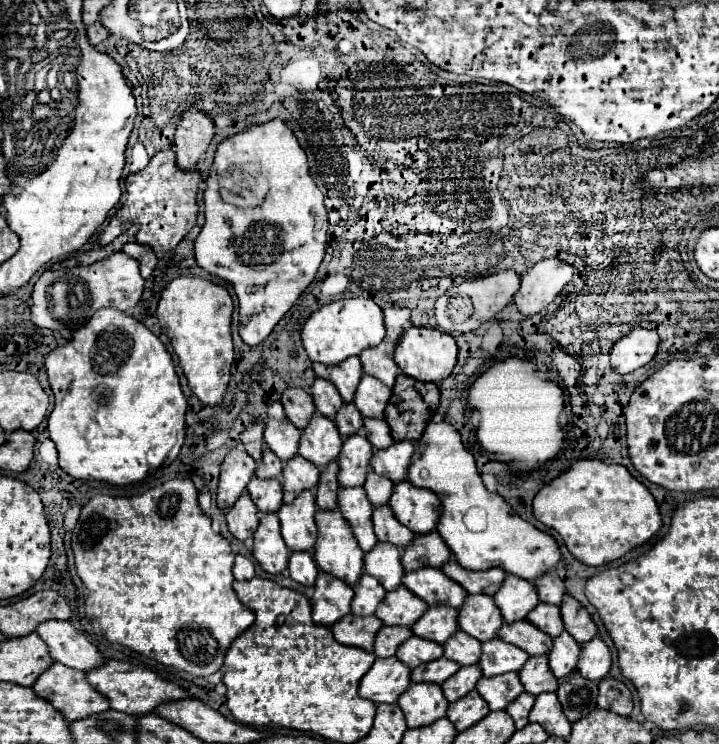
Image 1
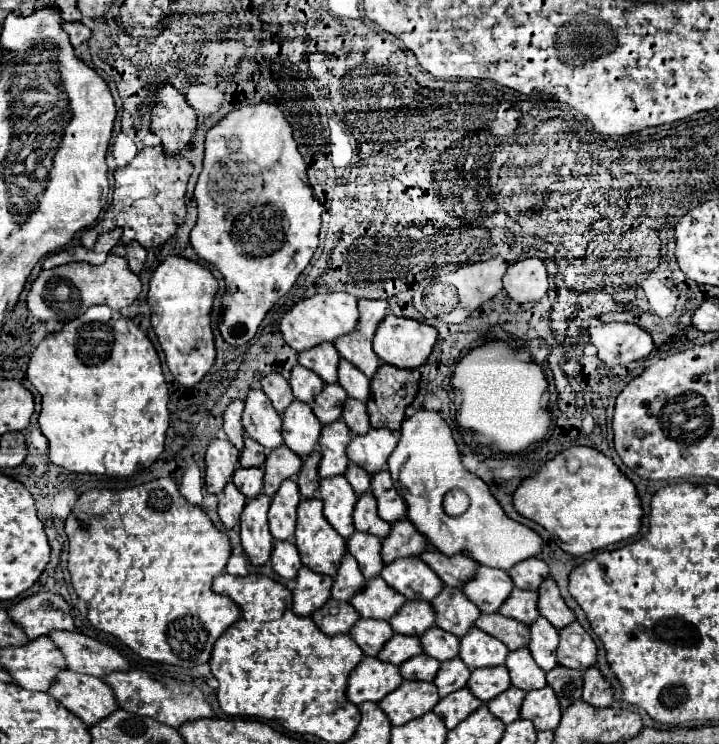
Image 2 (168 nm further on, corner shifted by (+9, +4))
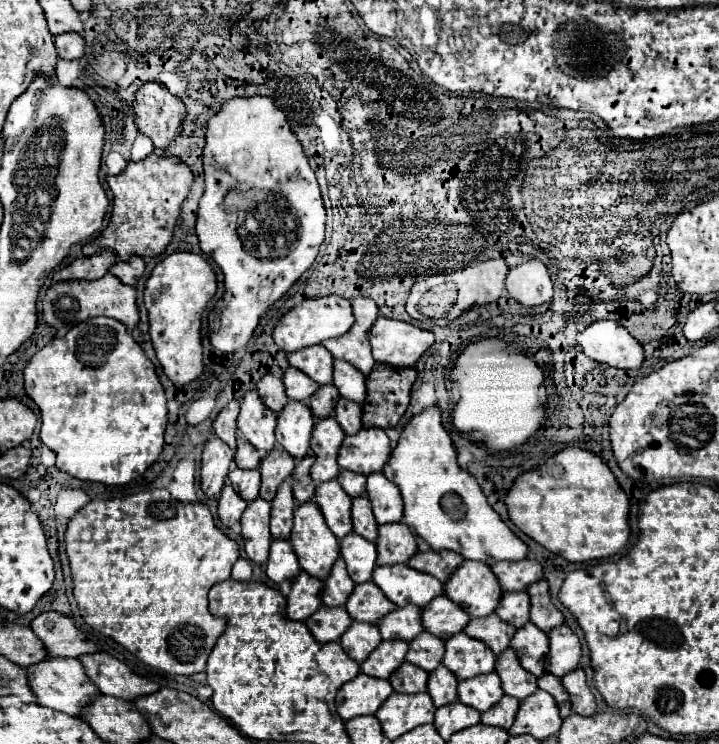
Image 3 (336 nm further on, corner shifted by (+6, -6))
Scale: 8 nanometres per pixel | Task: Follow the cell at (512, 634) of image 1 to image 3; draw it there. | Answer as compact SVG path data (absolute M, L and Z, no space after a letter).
M496 614L482 616L482 618L472 618L464 628L464 632L470 638L476 638L476 640L484 642L494 654L500 654L508 648L510 636L512 636L514 630L516 628L512 624L506 624Z

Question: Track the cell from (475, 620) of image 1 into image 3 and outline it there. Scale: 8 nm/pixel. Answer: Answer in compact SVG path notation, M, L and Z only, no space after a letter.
M436 596L422 608L422 626L426 632L438 636L440 640L448 640L452 634L464 630L470 616L462 612L450 598Z

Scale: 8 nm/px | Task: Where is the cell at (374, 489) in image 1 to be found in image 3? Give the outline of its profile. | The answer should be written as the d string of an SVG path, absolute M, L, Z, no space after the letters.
M340 470L338 482L340 482L340 486L344 488L344 492L348 496L360 496L360 494L364 494L366 476L362 476L362 474L356 474L356 472L350 472L350 470Z

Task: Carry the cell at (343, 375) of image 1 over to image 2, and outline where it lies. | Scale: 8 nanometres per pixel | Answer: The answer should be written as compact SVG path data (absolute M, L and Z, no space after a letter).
M319 346L319 350L305 350L299 354L299 364L313 370L323 378L325 384L337 382L337 368L339 368L339 352L331 346Z

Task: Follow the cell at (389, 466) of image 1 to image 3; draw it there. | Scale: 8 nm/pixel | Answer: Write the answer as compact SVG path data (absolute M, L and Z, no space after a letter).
M362 428L344 438L338 452L338 466L366 476L370 472L380 472L390 452L390 440L382 428Z

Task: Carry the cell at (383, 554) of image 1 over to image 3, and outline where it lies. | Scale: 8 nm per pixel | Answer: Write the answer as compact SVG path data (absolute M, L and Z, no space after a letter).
M350 532L340 540L340 556L348 566L350 578L360 584L372 580L372 570L376 566L376 546L366 538Z

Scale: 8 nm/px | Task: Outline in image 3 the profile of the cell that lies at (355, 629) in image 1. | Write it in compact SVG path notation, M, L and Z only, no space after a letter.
M320 606L314 612L314 616L306 618L304 624L308 626L308 630L318 642L334 642L334 640L340 640L340 636L346 632L352 620L344 606L338 606L338 608Z

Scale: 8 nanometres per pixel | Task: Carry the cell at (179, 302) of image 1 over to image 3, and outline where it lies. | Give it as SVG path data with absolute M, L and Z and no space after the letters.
M172 252L166 256L146 280L144 306L150 320L150 340L164 374L176 384L196 380L202 370L202 342L200 342L200 316L208 300L216 292L216 274L200 254Z

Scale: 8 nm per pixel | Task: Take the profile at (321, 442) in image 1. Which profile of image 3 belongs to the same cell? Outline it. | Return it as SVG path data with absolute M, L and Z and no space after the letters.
M290 400L278 412L276 442L294 458L302 460L310 450L310 434L314 428L314 416L306 402Z

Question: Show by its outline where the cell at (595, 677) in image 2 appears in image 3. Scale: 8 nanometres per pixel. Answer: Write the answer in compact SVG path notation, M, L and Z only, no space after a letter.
M576 668L568 674L564 674L560 678L560 682L570 696L570 704L572 704L572 710L576 714L592 716L596 712L596 702L594 702L594 696L586 684L586 676L584 676L582 668Z

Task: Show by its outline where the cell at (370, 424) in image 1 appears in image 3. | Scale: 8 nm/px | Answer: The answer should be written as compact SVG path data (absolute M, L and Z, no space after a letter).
M340 398L334 408L334 416L346 434L354 434L362 428L362 406L352 400Z

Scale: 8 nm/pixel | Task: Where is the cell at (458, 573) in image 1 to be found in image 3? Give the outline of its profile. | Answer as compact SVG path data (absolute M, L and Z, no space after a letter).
M442 550L442 552L416 552L410 560L408 566L418 570L418 572L426 572L436 576L440 582L446 582L450 578L450 574L464 562L464 558L456 552L450 550Z

